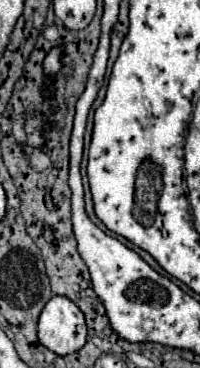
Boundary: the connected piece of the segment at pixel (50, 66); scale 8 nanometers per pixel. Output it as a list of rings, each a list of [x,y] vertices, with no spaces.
[[[56,46],[48,52],[46,59],[44,59],[44,71],[46,73],[58,73],[60,71],[60,53],[62,53],[60,46]]]

